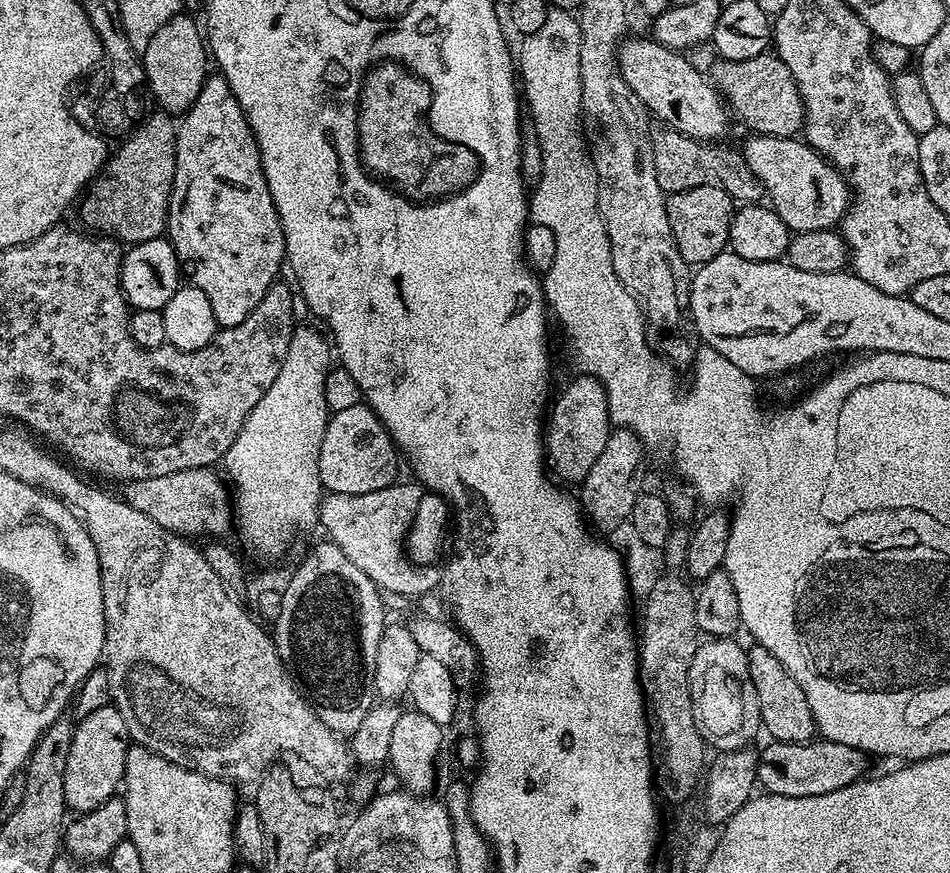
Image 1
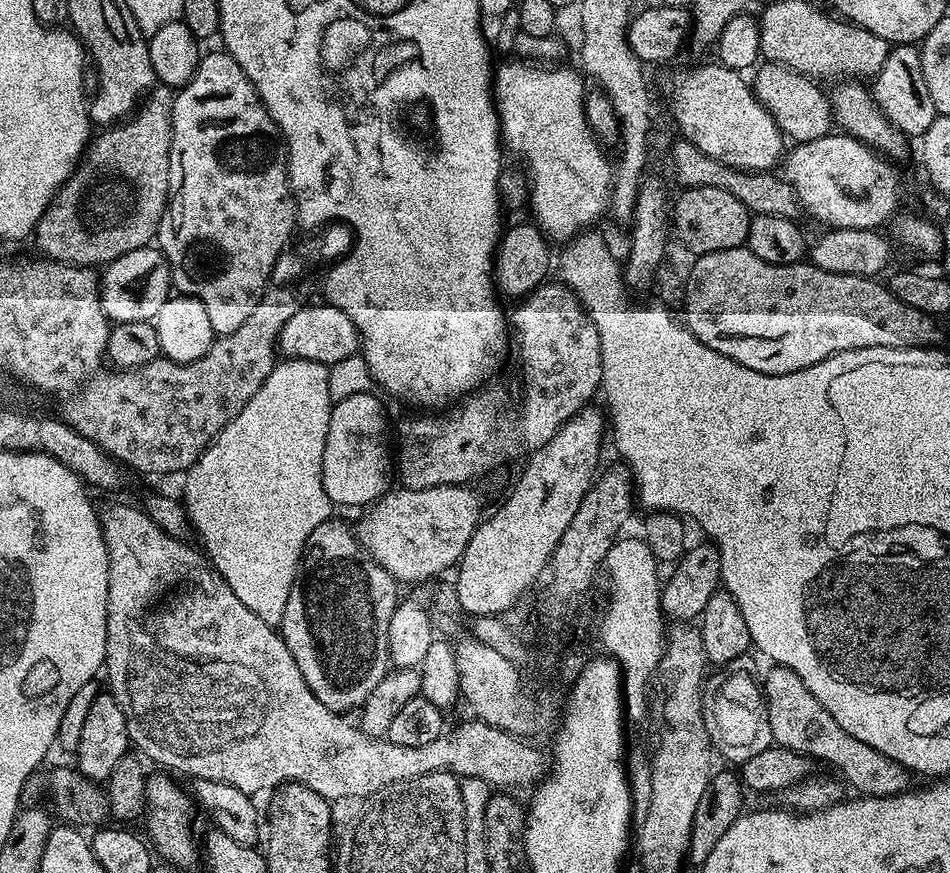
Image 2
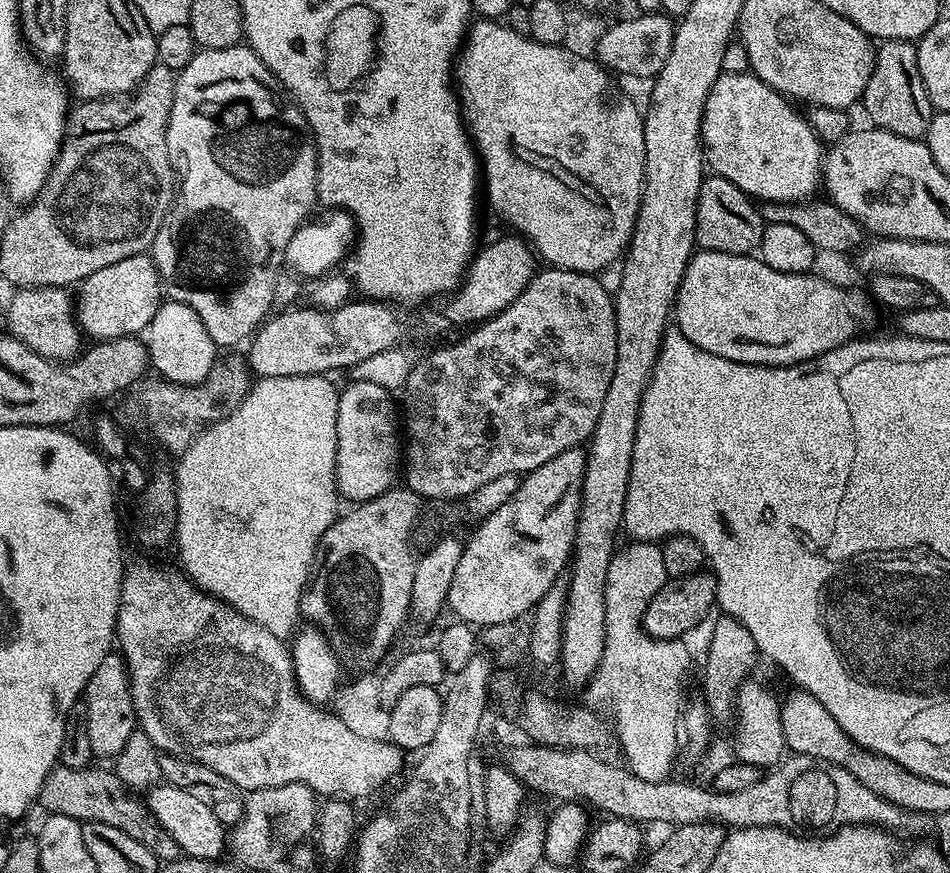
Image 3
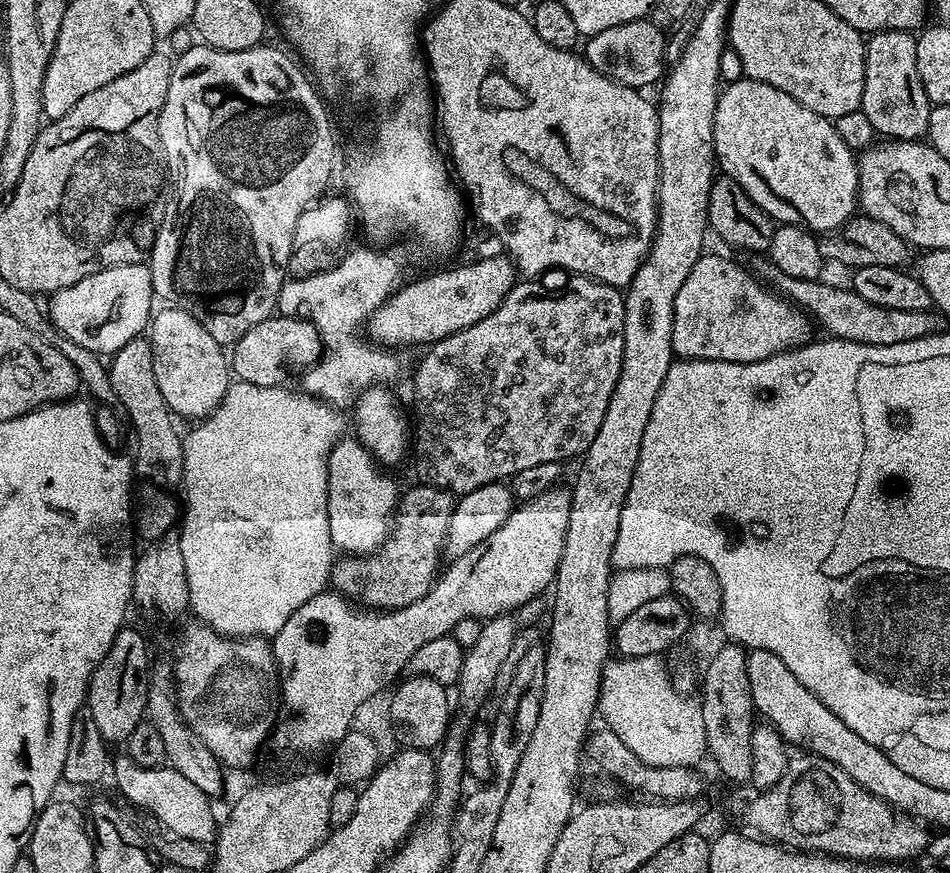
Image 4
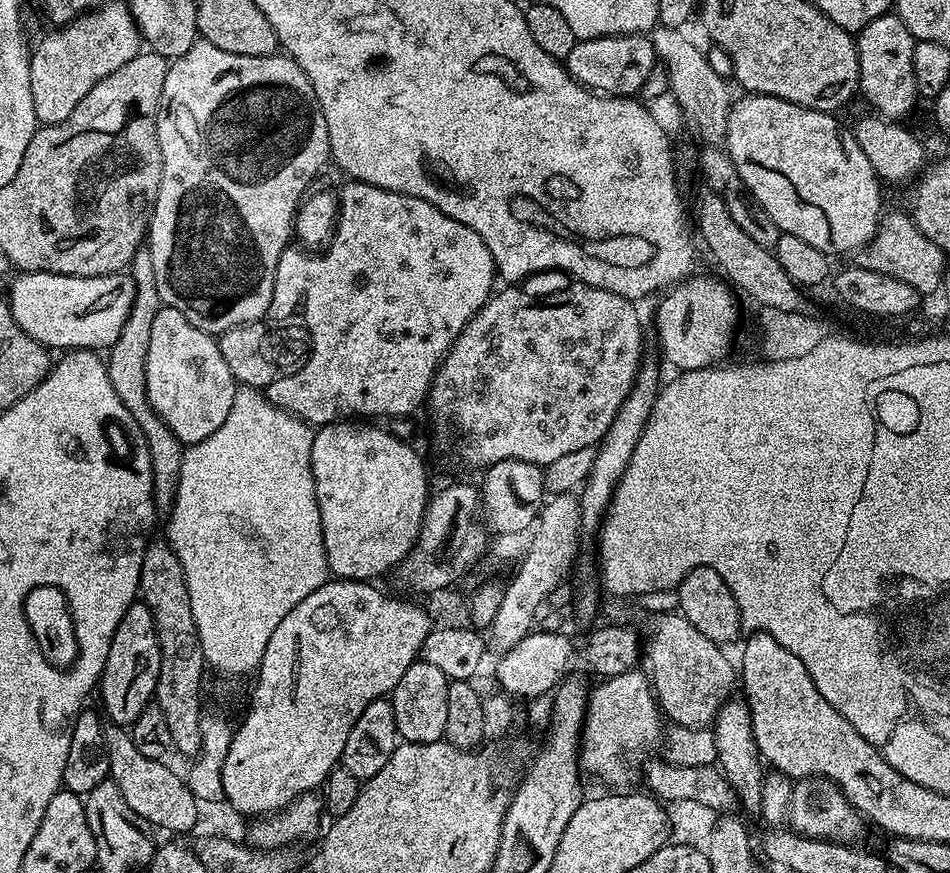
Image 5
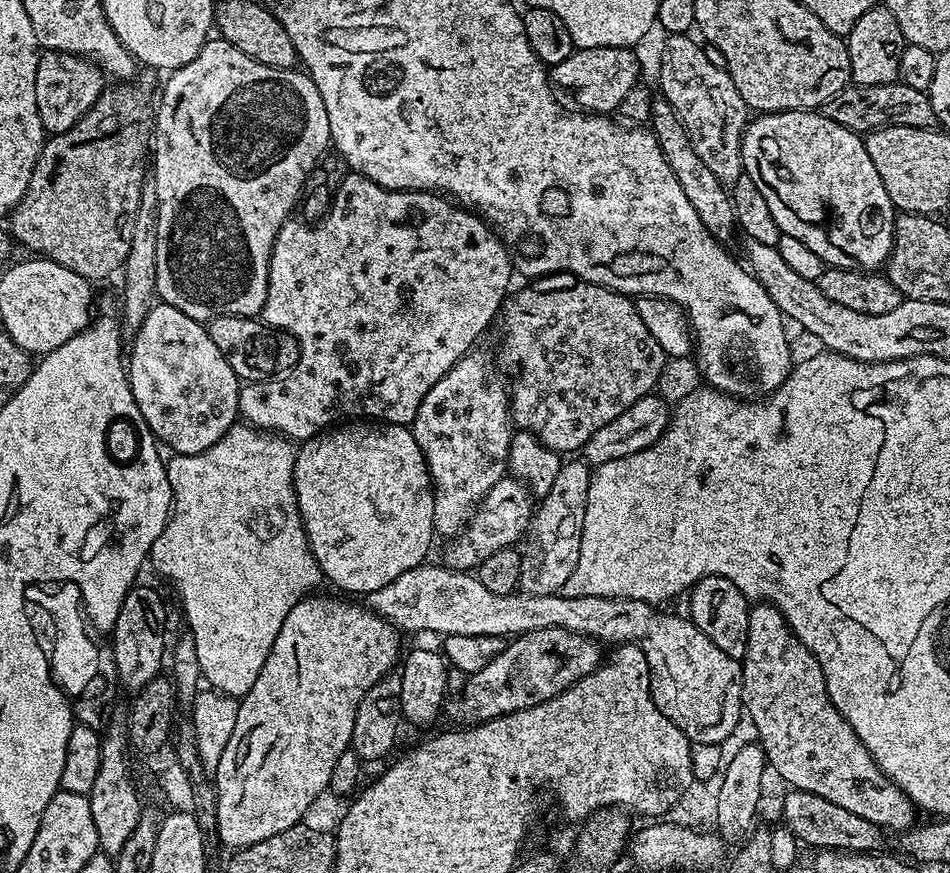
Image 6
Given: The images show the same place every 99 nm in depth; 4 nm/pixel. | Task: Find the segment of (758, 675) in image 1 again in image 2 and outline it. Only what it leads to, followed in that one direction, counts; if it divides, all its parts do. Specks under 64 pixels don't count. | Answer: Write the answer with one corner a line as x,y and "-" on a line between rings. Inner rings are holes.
779,666
769,667
768,677
762,680
764,701
768,707
768,721
772,731
772,739
779,747
789,748
803,756
811,756
813,761
829,764
832,768
844,772
843,779
857,788
860,796
897,796
909,791
910,773
894,758
886,758
874,746
866,746
866,742
858,742
854,734
846,734
834,718
830,718
830,710
806,690
806,682
794,674
794,670

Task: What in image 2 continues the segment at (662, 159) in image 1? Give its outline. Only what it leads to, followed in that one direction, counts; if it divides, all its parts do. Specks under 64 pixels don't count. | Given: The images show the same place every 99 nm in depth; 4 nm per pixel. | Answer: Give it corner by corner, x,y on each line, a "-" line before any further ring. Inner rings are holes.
680,138
677,141
672,148
672,168
676,171
676,180
681,189
714,186
718,190
726,190
734,194
734,198
738,198
738,202
742,202
742,206
746,206
753,216
777,216
796,220
801,215
802,209
795,190
779,175
772,172
740,172
702,154
698,146
686,139

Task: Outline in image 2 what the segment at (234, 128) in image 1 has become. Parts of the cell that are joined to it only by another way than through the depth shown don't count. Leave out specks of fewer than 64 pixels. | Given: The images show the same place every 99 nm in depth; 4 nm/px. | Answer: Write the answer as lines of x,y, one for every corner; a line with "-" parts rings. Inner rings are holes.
217,50
209,54
201,55
200,65
194,70
192,80
175,93
172,101
172,149
170,150
170,178
168,179
168,204
160,219
160,229
154,237
161,254
166,258
168,269
172,275
172,287
181,296
192,296
202,306
206,306
206,314
210,317
210,326
216,336
225,336
250,314
254,314
254,306
263,298
264,293
270,287
272,271
278,262
278,258
289,247
288,239
292,231
297,231
296,202
291,186
288,185
288,165
285,153
282,151
281,141
278,139
276,123
270,118
270,114
260,101
256,88
246,78
242,66
234,62
234,58
223,50

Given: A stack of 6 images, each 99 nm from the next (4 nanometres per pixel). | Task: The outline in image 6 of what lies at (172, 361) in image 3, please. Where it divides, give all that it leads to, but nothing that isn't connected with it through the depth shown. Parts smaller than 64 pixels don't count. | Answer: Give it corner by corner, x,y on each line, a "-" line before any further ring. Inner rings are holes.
163,302
153,304
150,314
146,314
146,322
142,322
136,335
131,337
126,371
134,402
138,402
138,410
142,410
142,418
146,418
157,441
165,449
173,448
171,451
177,456
198,454
214,446
214,442
218,442
218,438
222,438
222,434
229,432
237,423
242,387
240,377
234,374
230,362
226,362
222,350
214,346
207,327
201,321
182,314
182,310
174,306

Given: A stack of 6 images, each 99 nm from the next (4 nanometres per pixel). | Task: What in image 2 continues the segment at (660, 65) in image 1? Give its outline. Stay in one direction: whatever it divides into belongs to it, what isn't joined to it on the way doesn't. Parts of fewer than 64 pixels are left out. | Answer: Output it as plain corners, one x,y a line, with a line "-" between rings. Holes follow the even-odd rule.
713,62
696,68
693,72
684,72
676,80
676,89
672,92
672,116
680,127
679,135
690,141
702,154
736,168
740,172
772,172
781,163
785,155
786,137
776,125
776,120
758,102
749,81
743,80
741,73
724,64

